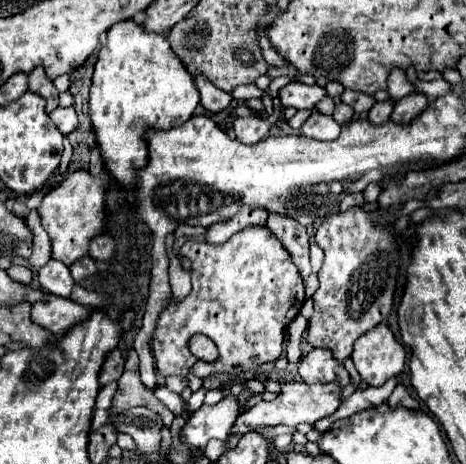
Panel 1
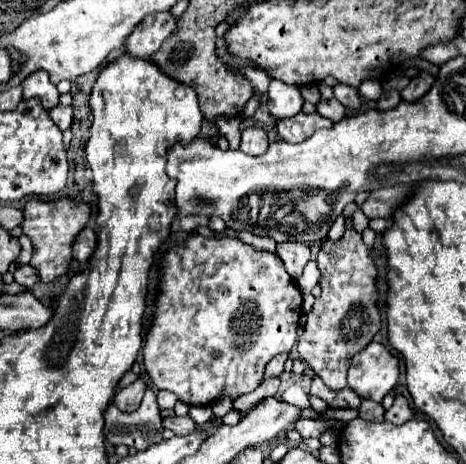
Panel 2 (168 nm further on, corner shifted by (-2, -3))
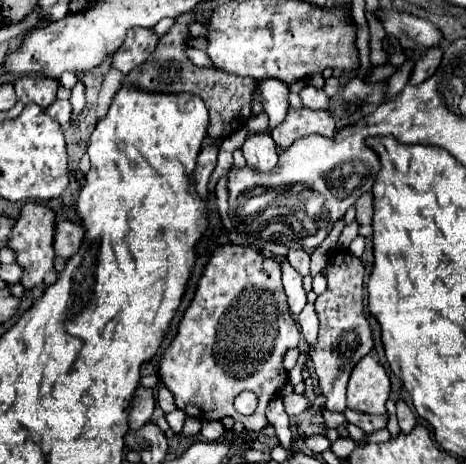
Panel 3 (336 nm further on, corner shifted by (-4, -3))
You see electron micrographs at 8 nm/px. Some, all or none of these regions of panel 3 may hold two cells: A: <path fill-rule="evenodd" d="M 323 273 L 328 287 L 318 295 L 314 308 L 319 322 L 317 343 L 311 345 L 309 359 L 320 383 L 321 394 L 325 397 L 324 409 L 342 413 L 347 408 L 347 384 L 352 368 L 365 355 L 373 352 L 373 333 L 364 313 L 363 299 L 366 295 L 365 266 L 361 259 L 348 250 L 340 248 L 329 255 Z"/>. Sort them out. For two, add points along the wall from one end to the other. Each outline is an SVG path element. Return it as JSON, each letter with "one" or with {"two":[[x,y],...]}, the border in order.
{"A":"one"}

